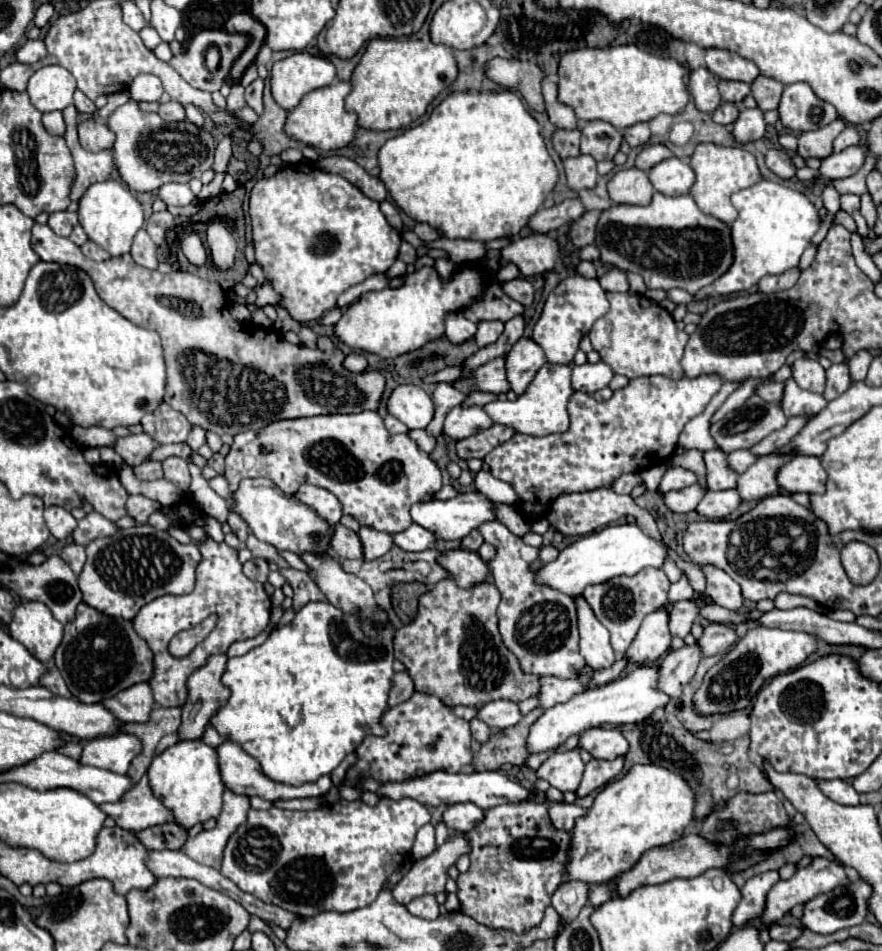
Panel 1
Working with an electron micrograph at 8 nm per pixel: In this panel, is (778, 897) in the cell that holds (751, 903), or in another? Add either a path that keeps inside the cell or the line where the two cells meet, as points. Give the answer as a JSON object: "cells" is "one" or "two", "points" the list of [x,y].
{"cells":"two","points":[[761,918],[764,909],[766,908],[767,896],[770,892],[770,889],[776,883],[778,883],[778,881],[781,880]]}

